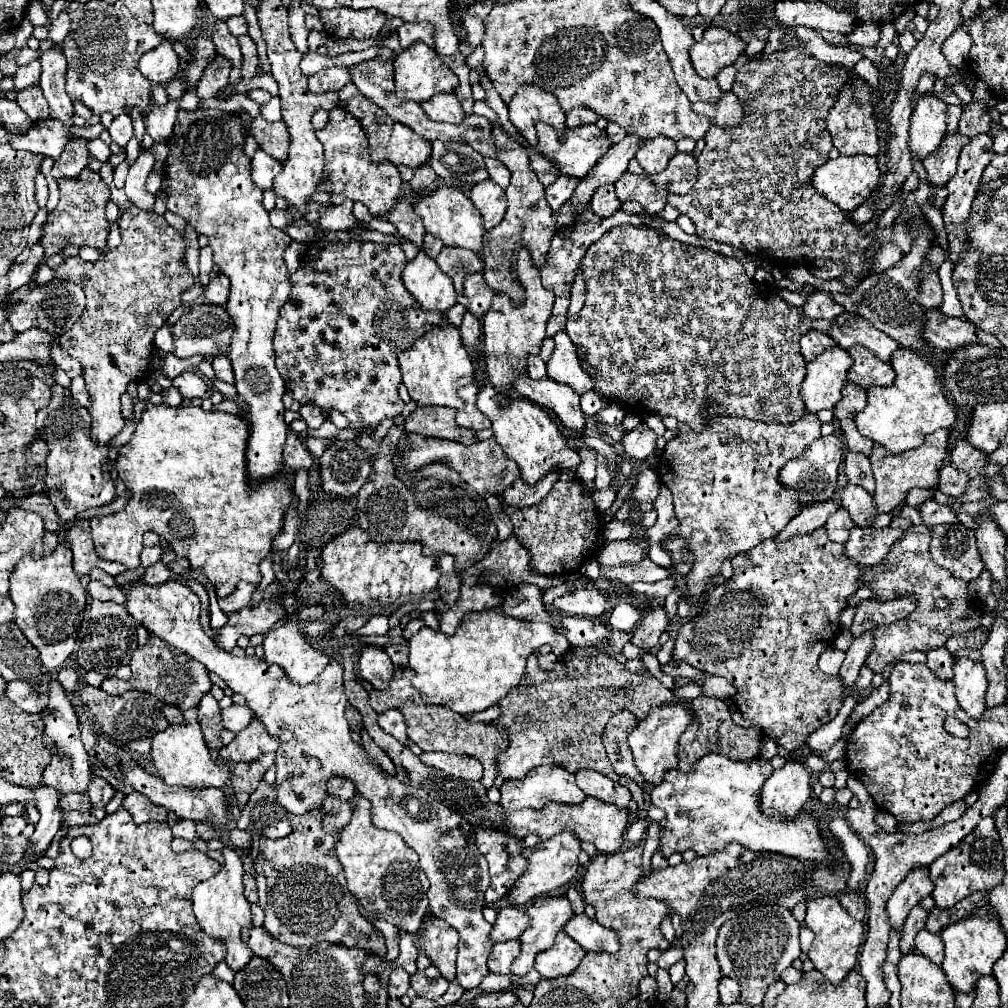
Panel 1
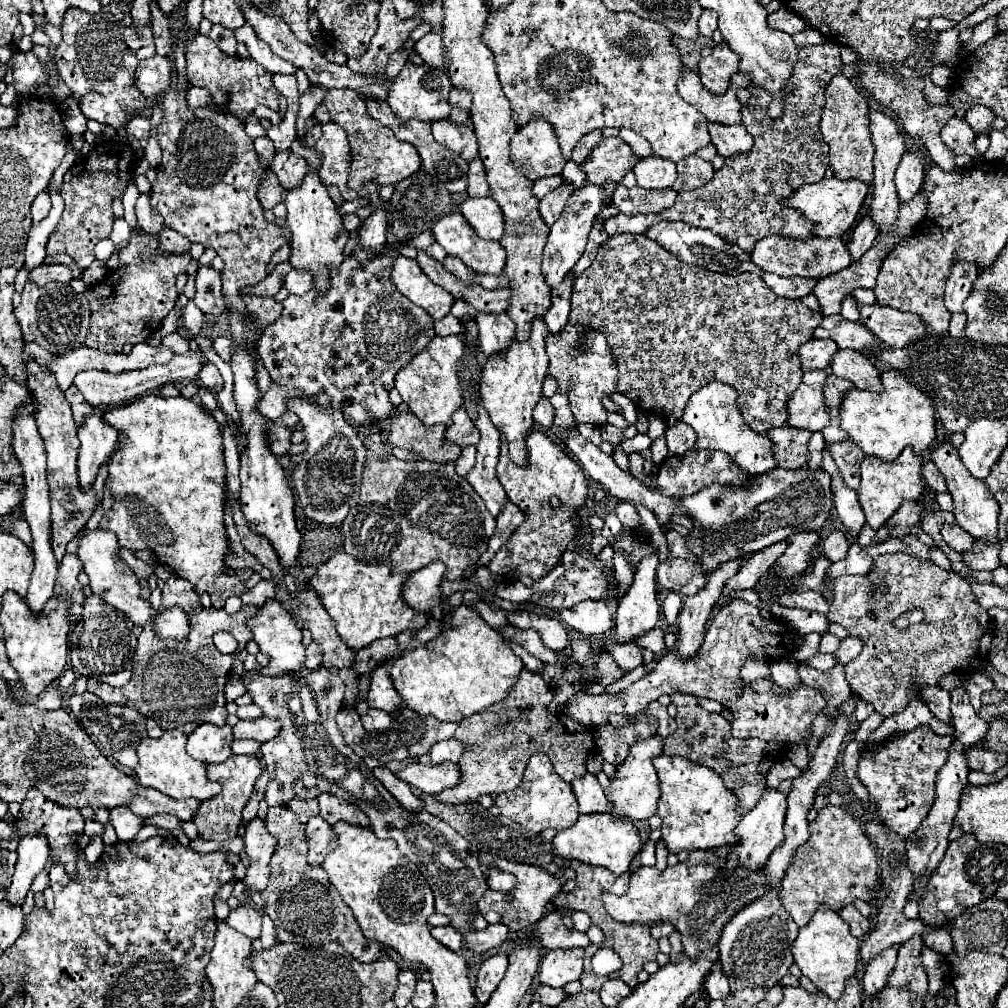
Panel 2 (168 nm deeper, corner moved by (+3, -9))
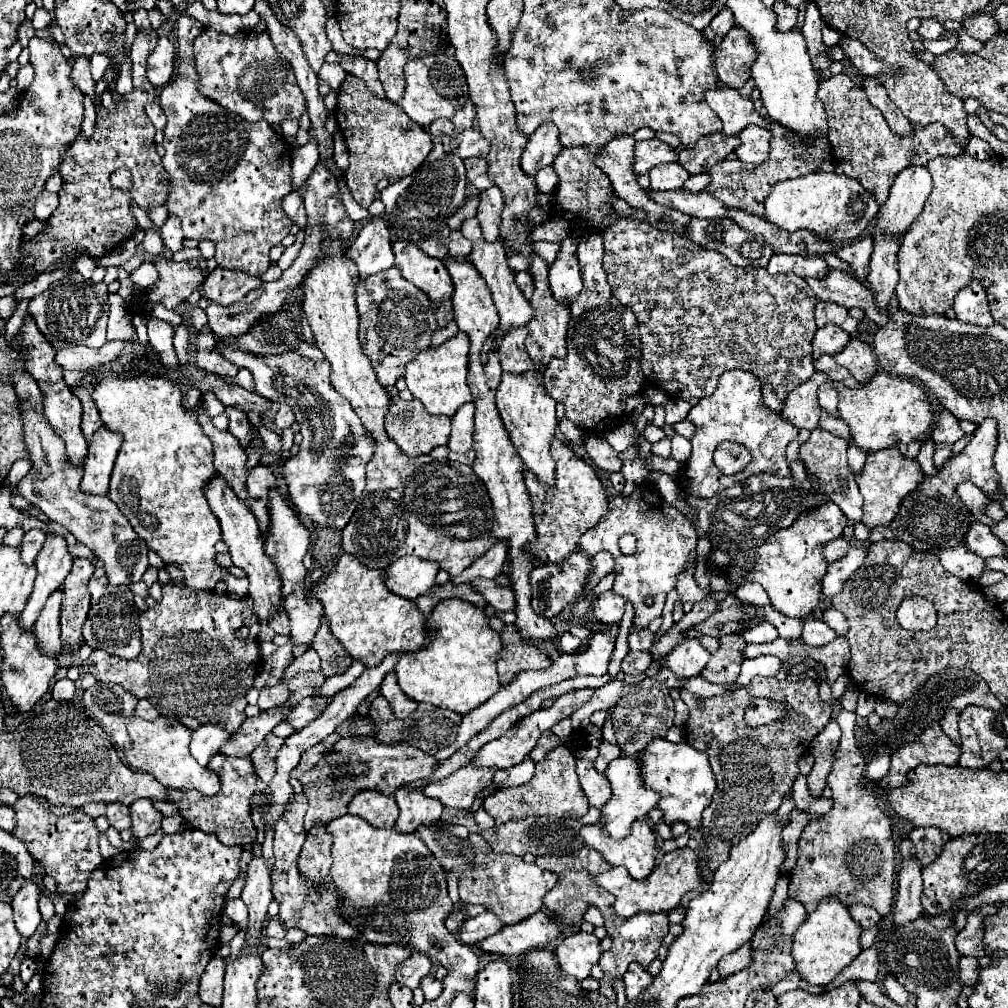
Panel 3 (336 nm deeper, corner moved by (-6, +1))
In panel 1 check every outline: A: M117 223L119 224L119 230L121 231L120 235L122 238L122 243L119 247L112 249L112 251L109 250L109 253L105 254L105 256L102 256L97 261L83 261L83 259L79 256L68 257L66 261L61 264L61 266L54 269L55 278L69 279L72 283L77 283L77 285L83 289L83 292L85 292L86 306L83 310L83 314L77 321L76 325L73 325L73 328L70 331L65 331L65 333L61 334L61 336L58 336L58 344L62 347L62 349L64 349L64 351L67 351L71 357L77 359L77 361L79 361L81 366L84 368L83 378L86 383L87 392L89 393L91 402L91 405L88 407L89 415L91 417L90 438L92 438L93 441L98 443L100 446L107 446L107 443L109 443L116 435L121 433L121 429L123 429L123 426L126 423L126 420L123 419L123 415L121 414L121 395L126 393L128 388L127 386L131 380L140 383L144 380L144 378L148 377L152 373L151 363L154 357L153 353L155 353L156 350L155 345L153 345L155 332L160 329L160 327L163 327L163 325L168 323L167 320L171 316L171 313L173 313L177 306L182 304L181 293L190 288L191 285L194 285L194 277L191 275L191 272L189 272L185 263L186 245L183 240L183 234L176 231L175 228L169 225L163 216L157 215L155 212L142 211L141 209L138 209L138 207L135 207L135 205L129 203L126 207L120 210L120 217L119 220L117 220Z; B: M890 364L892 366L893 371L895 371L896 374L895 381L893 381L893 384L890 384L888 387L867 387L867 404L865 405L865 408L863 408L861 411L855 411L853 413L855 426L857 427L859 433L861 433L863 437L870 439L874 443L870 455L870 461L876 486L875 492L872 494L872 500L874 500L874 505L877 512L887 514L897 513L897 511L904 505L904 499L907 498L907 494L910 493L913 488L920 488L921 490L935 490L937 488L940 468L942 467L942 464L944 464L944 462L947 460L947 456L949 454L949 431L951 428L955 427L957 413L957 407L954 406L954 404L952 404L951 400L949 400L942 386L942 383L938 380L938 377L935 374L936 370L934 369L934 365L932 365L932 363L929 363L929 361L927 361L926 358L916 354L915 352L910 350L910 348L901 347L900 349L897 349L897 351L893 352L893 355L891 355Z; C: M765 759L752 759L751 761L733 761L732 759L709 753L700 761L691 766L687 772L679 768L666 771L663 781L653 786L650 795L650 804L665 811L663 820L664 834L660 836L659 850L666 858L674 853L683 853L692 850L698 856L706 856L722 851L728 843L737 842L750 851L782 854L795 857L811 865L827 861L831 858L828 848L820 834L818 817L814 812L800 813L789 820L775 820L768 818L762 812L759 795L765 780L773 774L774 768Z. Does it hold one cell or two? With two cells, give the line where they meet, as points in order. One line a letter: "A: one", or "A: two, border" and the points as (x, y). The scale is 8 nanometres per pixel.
A: one
B: two, border (949, 430), (938, 428), (918, 446), (898, 453), (874, 444)
C: one

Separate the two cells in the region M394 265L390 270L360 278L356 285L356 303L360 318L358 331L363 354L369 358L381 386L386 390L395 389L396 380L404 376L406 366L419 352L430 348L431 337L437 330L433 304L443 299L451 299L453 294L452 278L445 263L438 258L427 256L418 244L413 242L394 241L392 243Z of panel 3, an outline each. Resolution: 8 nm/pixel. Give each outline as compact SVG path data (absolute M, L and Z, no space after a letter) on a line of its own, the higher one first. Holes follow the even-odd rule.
M394 241L392 250L394 265L401 276L423 290L433 304L443 299L451 299L454 287L445 263L427 256L413 242Z
M395 265L382 273L360 278L356 285L356 303L362 352L372 363L381 386L386 390L395 389L396 380L404 376L407 364L419 352L430 348L431 337L438 328L433 303L423 290L405 280Z

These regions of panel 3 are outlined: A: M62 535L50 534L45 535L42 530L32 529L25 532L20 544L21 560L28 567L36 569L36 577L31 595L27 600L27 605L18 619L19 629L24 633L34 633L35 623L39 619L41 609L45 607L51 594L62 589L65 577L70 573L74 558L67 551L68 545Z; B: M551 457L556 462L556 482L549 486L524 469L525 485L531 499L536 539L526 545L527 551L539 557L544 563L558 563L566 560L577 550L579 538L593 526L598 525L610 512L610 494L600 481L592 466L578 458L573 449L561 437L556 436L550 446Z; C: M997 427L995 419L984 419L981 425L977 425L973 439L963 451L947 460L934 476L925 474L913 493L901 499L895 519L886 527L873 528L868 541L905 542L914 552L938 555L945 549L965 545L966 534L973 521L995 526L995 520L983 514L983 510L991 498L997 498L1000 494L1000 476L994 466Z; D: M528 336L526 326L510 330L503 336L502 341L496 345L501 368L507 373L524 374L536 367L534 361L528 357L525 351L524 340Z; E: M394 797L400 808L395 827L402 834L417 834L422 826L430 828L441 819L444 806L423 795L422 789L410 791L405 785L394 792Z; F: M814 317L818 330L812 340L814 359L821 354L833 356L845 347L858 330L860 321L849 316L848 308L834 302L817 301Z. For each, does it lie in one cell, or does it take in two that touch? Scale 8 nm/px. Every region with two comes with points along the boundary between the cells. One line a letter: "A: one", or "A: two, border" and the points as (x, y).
A: two, border (46, 535), (33, 563), (34, 566)
B: one
C: two, border (990, 498), (969, 480), (963, 481), (956, 488), (958, 499), (971, 511), (974, 520)
D: one
E: one
F: two, border (818, 328), (831, 322), (851, 335)

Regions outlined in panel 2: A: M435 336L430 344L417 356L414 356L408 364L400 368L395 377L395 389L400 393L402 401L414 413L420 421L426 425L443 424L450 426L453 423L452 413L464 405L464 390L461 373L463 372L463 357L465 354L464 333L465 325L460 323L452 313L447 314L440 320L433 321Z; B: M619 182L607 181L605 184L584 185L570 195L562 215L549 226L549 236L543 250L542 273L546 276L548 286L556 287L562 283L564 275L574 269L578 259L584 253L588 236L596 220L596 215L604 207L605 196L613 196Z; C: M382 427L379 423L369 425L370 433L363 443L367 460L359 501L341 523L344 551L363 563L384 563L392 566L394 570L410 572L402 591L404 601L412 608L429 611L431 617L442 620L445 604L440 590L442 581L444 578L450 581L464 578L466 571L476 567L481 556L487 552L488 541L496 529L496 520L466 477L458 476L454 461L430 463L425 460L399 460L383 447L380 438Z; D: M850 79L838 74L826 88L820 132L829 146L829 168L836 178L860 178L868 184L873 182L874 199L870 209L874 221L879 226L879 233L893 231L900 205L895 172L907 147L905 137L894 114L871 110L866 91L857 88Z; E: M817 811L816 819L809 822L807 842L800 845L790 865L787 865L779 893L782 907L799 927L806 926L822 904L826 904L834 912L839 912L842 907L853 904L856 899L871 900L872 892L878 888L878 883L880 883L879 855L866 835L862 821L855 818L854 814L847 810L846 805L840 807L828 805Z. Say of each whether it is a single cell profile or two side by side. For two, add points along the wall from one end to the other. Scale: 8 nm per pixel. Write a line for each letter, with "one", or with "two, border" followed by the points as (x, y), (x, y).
A: two, border (435, 335), (460, 334), (463, 336)
B: one
C: two, border (411, 573), (438, 560), (445, 566), (445, 577)
D: two, border (870, 108), (868, 116), (869, 131), (874, 149), (872, 160), (873, 181)
E: one

